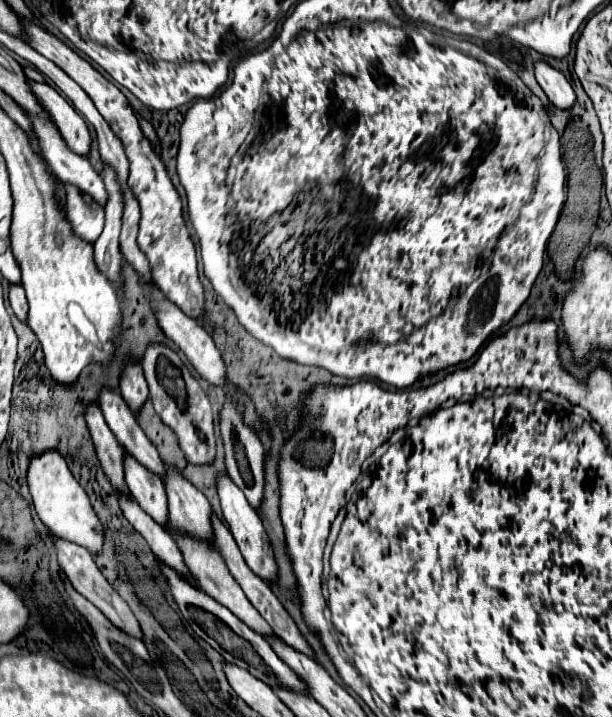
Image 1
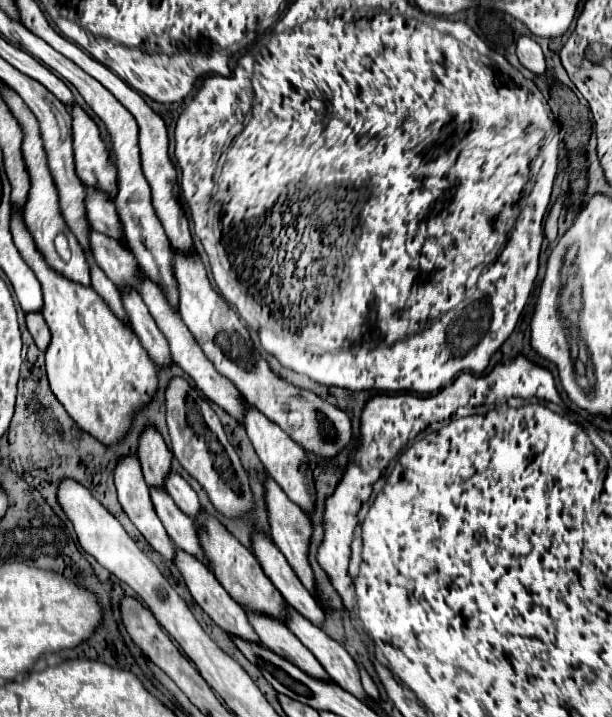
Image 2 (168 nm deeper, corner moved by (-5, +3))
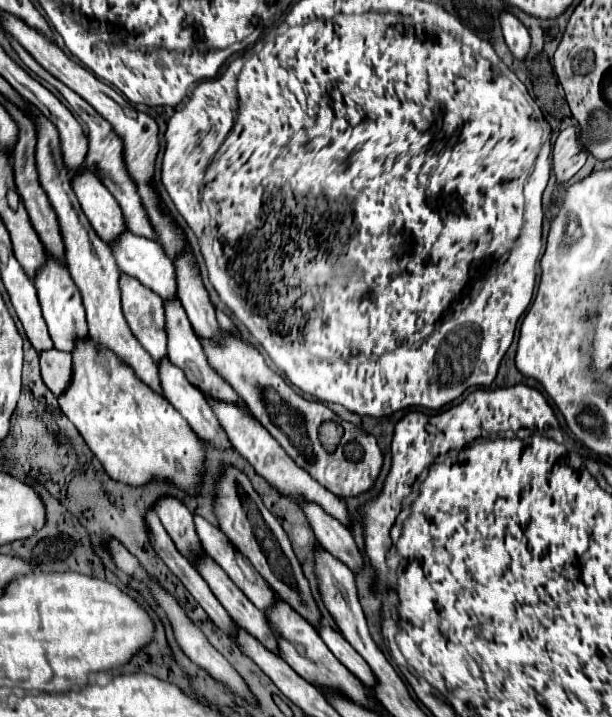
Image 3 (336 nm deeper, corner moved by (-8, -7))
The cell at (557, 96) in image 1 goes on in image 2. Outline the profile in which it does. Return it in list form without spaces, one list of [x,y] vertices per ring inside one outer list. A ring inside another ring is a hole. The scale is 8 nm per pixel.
[[[527,36],[519,38],[519,42],[517,42],[517,56],[519,56],[521,64],[523,64],[527,70],[531,70],[533,74],[545,76],[545,74],[549,72],[547,62],[545,62],[545,54],[543,54],[541,46],[539,46],[535,40],[531,40],[531,38],[527,38]]]

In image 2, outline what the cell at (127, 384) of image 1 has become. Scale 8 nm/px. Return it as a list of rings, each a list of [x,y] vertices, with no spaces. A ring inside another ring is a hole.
[[[147,424],[141,432],[137,456],[141,462],[145,482],[149,486],[163,486],[163,480],[171,470],[171,456],[173,454],[165,446],[161,432],[153,424]]]

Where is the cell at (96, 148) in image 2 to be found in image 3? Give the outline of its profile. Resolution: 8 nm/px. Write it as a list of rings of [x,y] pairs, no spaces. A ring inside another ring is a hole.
[[[82,170],[72,178],[72,190],[76,192],[78,202],[96,234],[108,246],[112,246],[112,242],[116,242],[120,234],[128,230],[116,198],[90,170]]]

